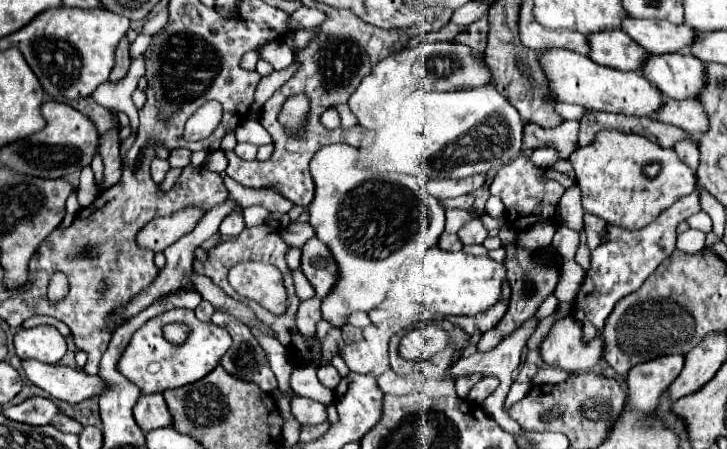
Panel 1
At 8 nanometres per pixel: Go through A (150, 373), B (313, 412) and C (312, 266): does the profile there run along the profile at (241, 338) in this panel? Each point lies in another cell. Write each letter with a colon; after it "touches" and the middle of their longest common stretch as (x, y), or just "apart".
A: touches (229, 335)
B: apart
C: apart

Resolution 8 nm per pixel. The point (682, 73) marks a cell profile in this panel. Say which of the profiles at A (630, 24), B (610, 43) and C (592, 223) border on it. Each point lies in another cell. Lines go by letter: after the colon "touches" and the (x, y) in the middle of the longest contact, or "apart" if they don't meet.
A: touches (667, 52)
B: touches (642, 61)
C: apart

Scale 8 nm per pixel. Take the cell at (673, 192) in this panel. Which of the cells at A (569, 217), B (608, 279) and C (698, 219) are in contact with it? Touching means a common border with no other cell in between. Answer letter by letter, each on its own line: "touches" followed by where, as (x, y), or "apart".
A: touches (581, 197)
B: touches (655, 218)
C: apart

